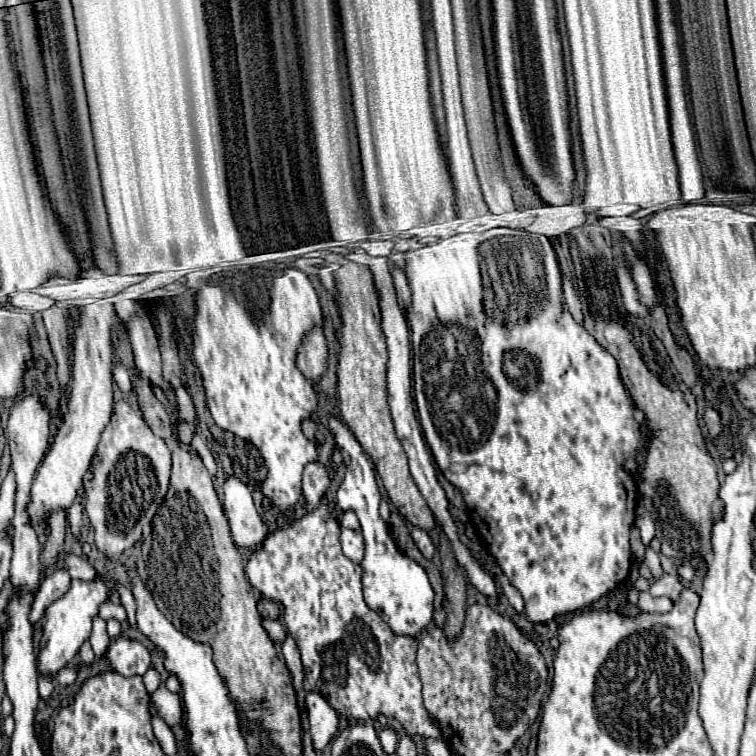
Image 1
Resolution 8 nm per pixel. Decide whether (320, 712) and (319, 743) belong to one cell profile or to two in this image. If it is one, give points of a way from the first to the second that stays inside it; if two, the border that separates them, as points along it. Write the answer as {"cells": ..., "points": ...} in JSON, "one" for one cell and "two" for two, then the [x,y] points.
{"cells":"one","points":[[328,719]]}

